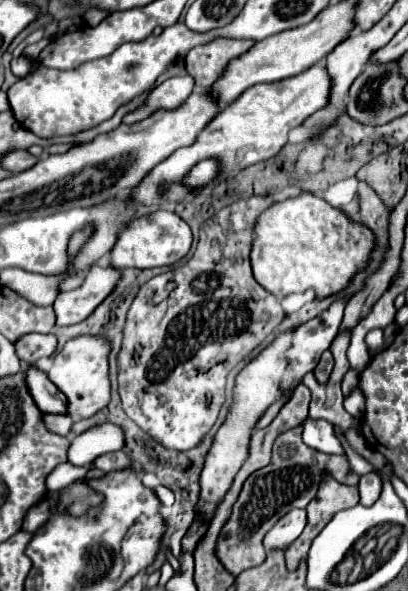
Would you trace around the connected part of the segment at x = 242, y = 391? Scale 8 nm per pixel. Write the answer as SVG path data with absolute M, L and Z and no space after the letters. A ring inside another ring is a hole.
M293 330L285 332L281 336L277 336L277 340L265 348L255 360L251 360L241 374L237 376L237 384L235 384L235 394L233 394L233 406L231 406L231 414L227 416L225 424L219 428L215 442L207 454L205 460L205 468L201 472L201 500L197 504L197 514L203 514L207 520L211 520L217 504L223 500L223 494L229 490L233 476L237 474L237 470L243 466L243 462L247 460L247 448L249 448L249 438L253 434L255 422L259 420L259 416L263 414L263 410L267 406L273 404L275 400L275 386L277 386L277 370L285 364L285 352L291 346L291 338L293 338Z

